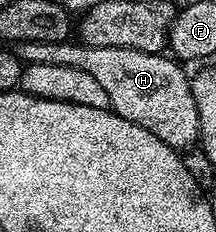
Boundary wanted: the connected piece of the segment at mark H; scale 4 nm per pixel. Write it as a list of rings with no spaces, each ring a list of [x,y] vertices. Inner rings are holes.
[[[73,39],[55,44],[24,42],[17,45],[16,55],[23,65],[73,66],[75,70],[84,70],[108,90],[109,109],[120,118],[144,126],[148,134],[156,134],[160,142],[175,150],[190,150],[198,144],[200,118],[196,118],[190,76],[182,69],[185,67],[169,55],[120,46],[88,46]]]

